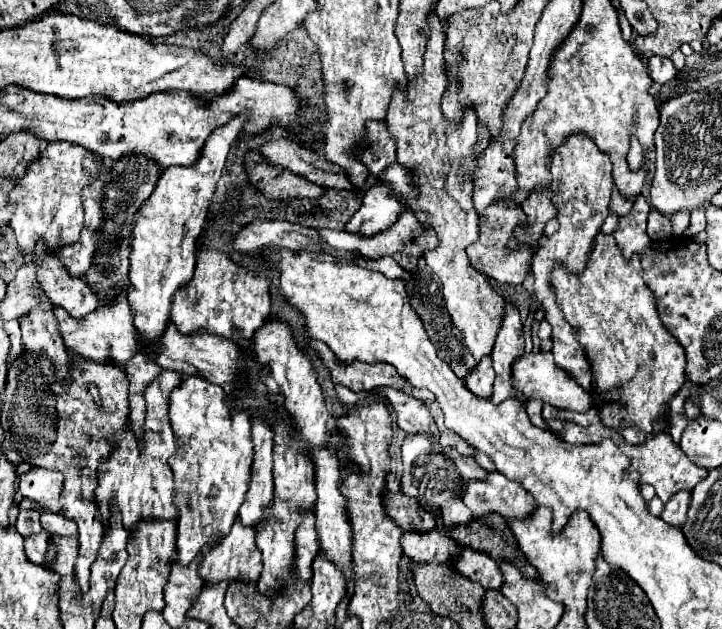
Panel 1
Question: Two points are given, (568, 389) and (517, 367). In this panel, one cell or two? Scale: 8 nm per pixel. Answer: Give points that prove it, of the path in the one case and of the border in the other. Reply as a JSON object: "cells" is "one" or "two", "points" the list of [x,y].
{"cells":"one","points":[[542,378]]}

